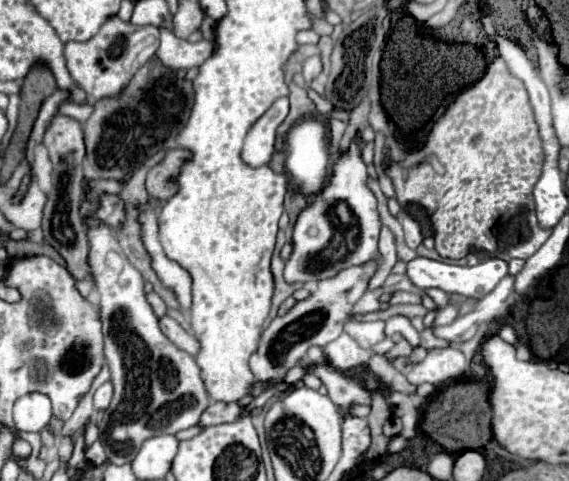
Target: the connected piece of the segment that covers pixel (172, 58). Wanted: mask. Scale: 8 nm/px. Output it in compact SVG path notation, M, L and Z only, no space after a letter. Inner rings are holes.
M160 28L160 46L156 56L162 60L162 66L174 70L188 70L200 66L212 54L212 42L188 42L174 36L172 30Z

